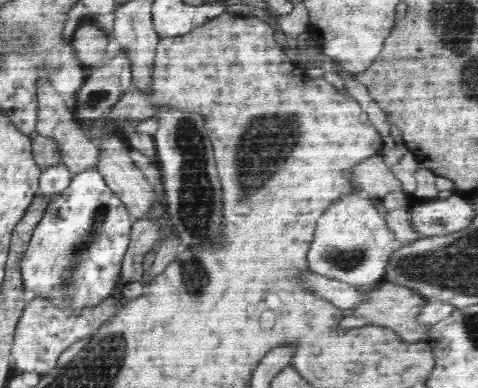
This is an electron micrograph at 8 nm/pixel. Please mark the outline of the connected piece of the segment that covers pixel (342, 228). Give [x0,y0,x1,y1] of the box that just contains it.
[307,196,397,287]

